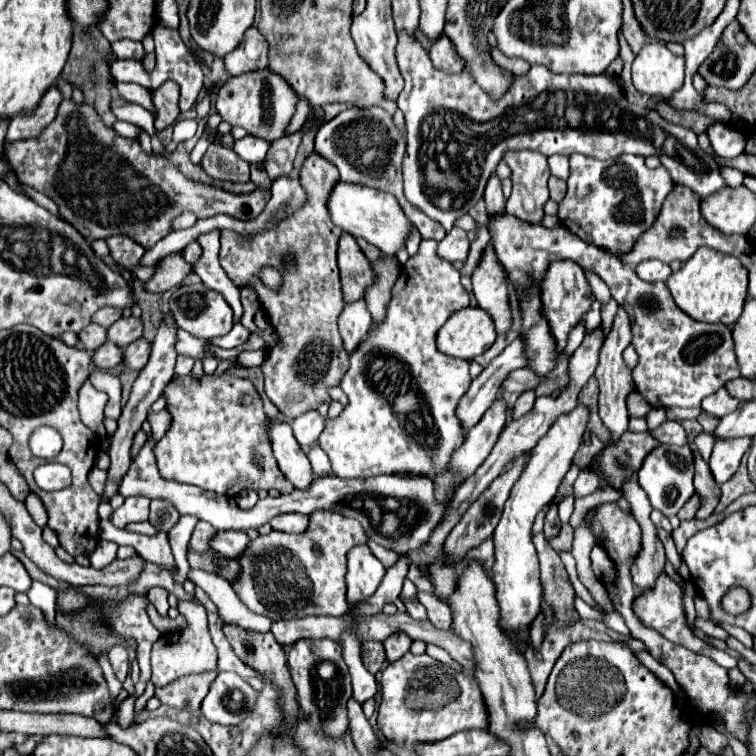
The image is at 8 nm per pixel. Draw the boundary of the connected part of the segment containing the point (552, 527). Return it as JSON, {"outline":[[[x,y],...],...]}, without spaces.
{"outline":[[[550,502],[548,512],[546,512],[546,520],[544,520],[544,538],[552,540],[554,536],[558,536],[560,528],[562,528],[562,522],[558,518],[558,502]]]}

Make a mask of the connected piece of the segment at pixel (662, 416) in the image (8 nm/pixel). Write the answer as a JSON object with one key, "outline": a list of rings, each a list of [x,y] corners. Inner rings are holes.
{"outline":[[[652,408],[652,410],[648,412],[646,420],[648,420],[648,428],[656,428],[658,424],[662,424],[662,422],[666,420],[666,410],[662,410],[662,408]]]}

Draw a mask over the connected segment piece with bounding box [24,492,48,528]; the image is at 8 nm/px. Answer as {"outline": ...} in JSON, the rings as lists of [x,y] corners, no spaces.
{"outline":[[[30,492],[30,494],[26,496],[24,504],[26,504],[26,510],[30,512],[32,520],[34,520],[40,528],[44,528],[44,526],[46,526],[46,522],[48,522],[48,516],[46,516],[46,508],[44,508],[42,500],[40,500],[34,492]]]}

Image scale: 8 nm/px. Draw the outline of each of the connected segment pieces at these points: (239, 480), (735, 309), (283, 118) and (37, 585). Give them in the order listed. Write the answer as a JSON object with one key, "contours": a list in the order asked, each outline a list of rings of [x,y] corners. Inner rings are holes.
{"contours":[[[[228,372],[222,376],[204,374],[202,378],[194,374],[174,376],[164,390],[164,398],[166,410],[172,414],[172,426],[154,450],[162,478],[194,484],[228,498],[242,490],[276,488],[280,494],[294,490],[274,460],[268,434],[258,430],[258,420],[264,420],[266,412],[250,380]]],[[[702,246],[686,264],[682,264],[678,272],[668,278],[666,284],[676,304],[694,320],[732,326],[742,314],[742,306],[748,296],[748,270],[738,258]]],[[[268,68],[232,76],[220,90],[216,108],[222,120],[230,122],[232,126],[242,126],[248,134],[264,138],[268,142],[280,140],[284,136],[284,128],[288,126],[294,110],[296,110],[296,92],[282,80],[282,76],[270,72]]],[[[32,582],[32,588],[28,590],[28,598],[30,598],[30,602],[34,606],[42,608],[42,612],[44,612],[44,616],[46,616],[48,622],[54,622],[54,614],[56,614],[54,612],[56,592],[50,586],[46,586],[42,582]]]]}

